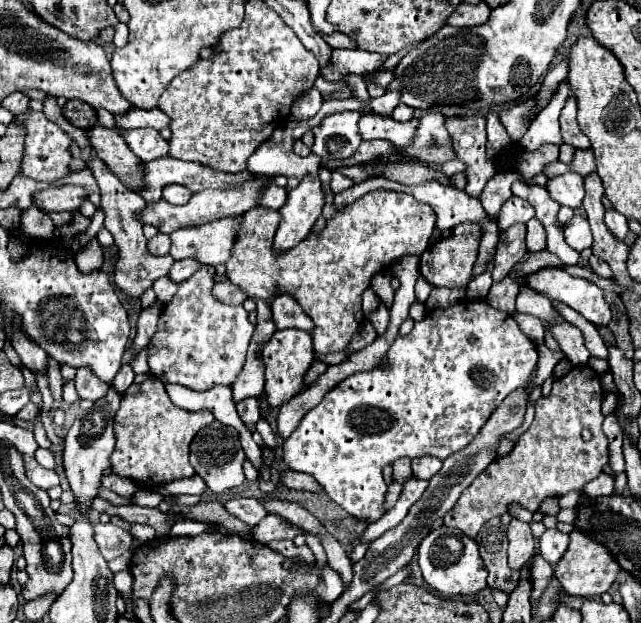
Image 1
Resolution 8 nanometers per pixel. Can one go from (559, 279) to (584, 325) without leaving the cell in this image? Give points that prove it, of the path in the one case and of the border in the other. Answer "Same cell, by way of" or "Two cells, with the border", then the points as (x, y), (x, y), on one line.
Two cells, with the border (552, 301), (562, 302), (570, 306), (598, 328)

